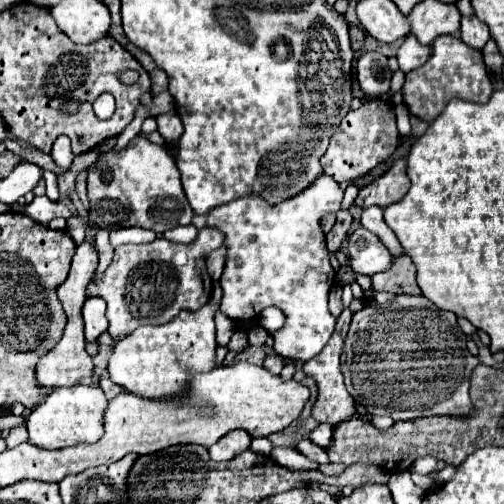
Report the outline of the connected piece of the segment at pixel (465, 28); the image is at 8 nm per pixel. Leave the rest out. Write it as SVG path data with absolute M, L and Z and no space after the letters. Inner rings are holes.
M469 15L469 17L461 17L461 39L475 47L475 49L483 49L483 45L487 43L489 39L489 27L487 23L479 21L475 15Z

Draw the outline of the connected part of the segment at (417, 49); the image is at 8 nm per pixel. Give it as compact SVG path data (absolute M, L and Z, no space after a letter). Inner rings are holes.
M407 35L403 39L403 45L397 51L397 61L399 61L399 69L403 73L409 73L411 69L417 69L419 65L423 65L423 61L427 61L429 57L429 47L419 45L419 41L415 41L415 37Z

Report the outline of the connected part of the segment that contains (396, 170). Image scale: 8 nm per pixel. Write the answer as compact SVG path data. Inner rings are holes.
M399 157L389 171L385 171L381 177L377 177L373 183L365 185L357 199L355 205L359 207L369 207L369 205L379 205L387 207L395 201L399 201L407 191L409 191L409 177L407 177L407 165L405 157Z

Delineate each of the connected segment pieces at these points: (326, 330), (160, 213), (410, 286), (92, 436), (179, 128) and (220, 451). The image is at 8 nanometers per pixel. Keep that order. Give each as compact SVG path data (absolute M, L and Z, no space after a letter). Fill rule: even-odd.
M319 175L309 187L279 203L269 203L259 193L249 193L225 205L219 205L209 213L207 225L215 225L219 231L225 233L225 245L229 249L225 269L221 275L221 289L223 289L221 311L229 319L237 321L237 319L253 319L269 305L283 309L287 321L283 329L275 331L275 351L283 357L291 355L289 359L295 361L313 359L327 345L335 329L335 317L327 309L327 297L335 279L335 271L329 263L325 233L321 231L319 221L329 211L337 213L341 207L341 199L343 199L341 185L337 181L331 181L331 177L327 175Z
M137 135L121 151L111 149L107 153L99 153L97 163L87 169L87 175L89 175L87 177L87 195L89 195L89 203L91 203L89 217L91 217L91 221L95 221L97 225L101 225L105 229L145 227L155 233L163 233L175 225L187 225L193 219L193 209L189 207L189 203L185 199L175 161L169 157L165 147L151 143L143 135Z
M407 255L393 257L393 263L387 271L375 273L371 277L373 291L391 291L397 295L421 295L419 285L415 283L415 265Z
M99 385L57 387L27 417L29 443L43 449L63 449L77 443L95 443L103 435L103 409L107 397Z
M167 111L167 113L161 113L155 117L157 119L157 125L159 125L159 133L163 135L163 139L167 143L173 143L181 137L183 133L183 123L181 123L181 117L177 115L177 111Z
M231 431L209 447L209 455L213 461L227 461L249 449L249 443L251 435L247 435L245 431Z

